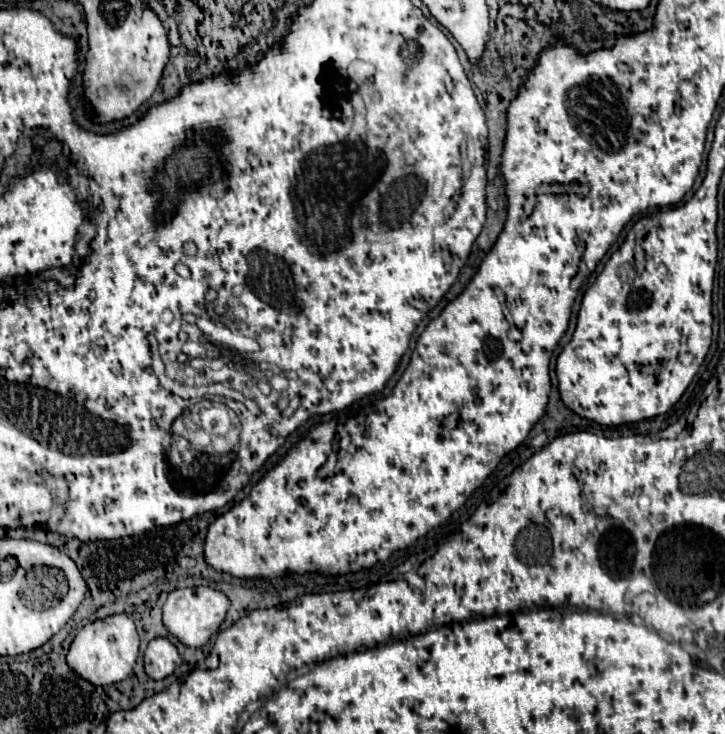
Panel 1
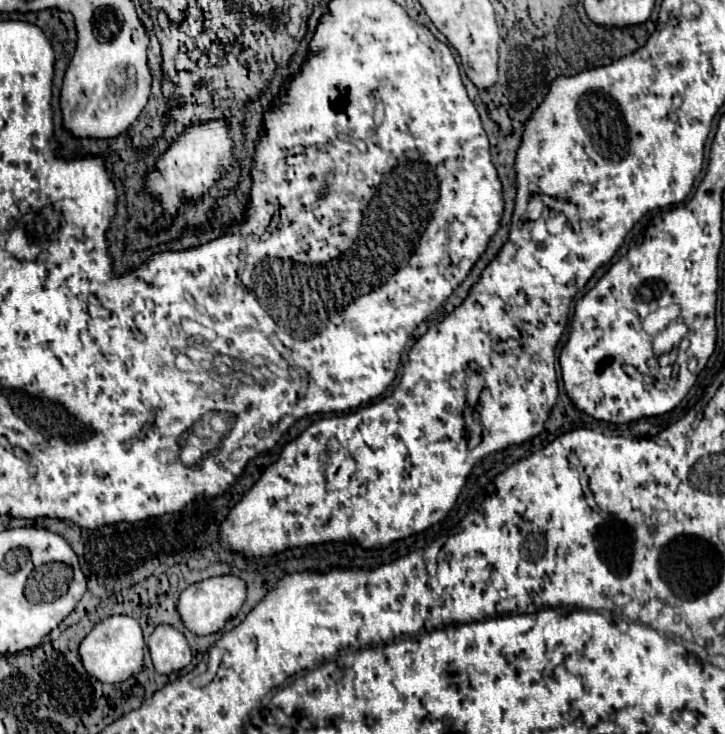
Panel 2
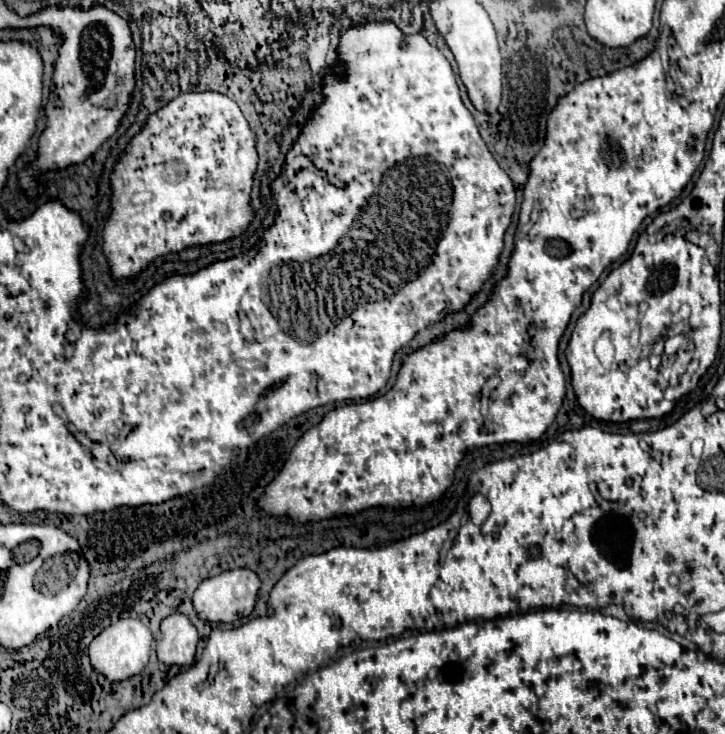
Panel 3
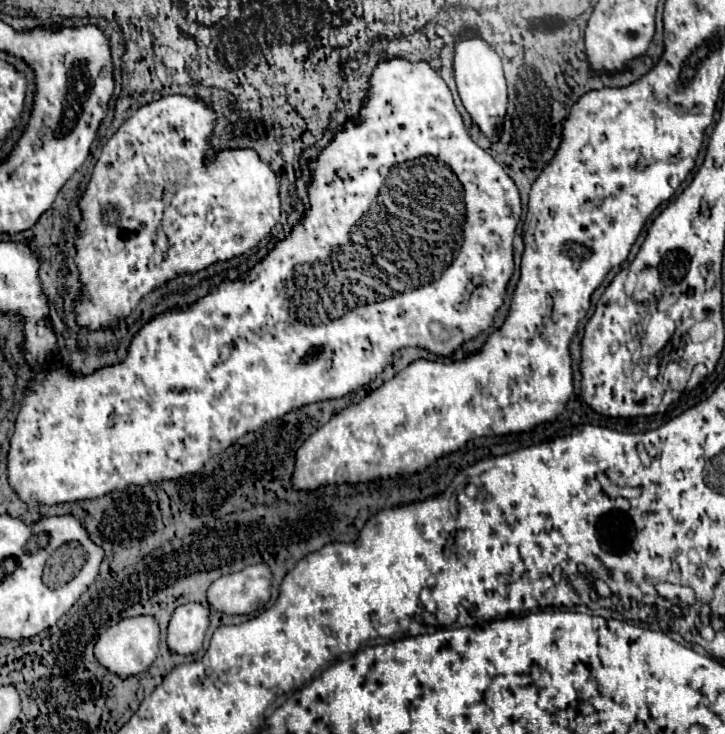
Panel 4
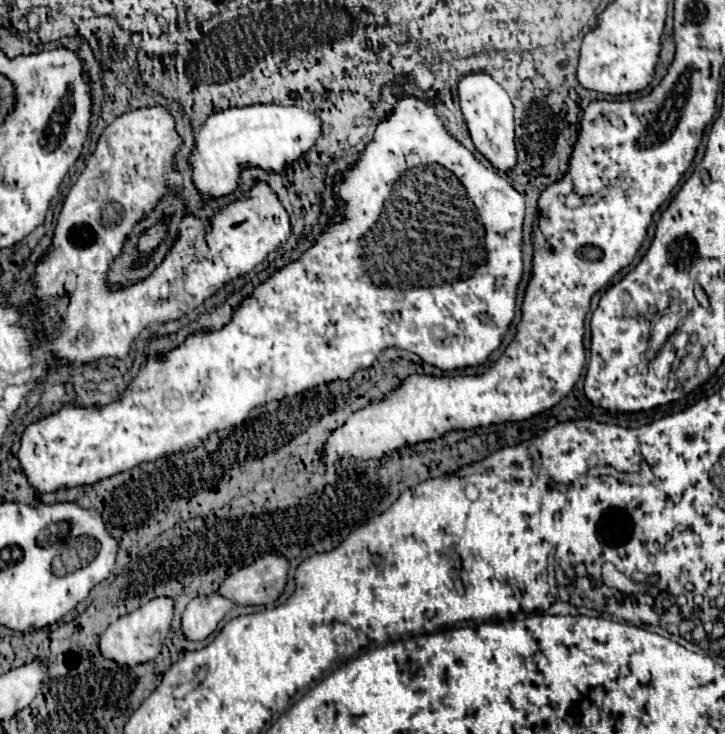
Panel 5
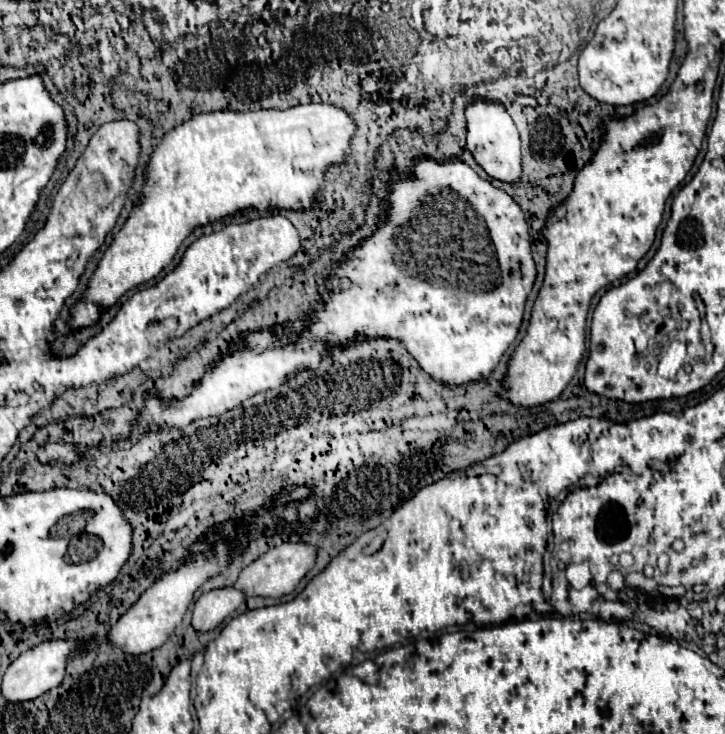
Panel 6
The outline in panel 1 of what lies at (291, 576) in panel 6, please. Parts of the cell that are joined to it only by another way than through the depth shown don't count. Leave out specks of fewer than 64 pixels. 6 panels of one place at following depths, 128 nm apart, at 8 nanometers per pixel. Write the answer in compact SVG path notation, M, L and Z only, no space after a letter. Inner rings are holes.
M206 586L182 588L168 594L162 606L162 622L170 630L170 634L176 636L184 646L200 648L200 646L206 646L210 638L218 632L228 606L230 606L228 598L214 588L206 588Z

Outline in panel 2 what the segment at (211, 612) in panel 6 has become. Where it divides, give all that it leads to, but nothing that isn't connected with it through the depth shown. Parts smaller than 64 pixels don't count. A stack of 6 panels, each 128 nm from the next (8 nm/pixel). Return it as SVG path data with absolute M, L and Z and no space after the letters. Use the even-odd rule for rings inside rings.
M156 626L148 640L148 650L158 674L182 670L192 660L192 652L184 634L172 626Z

